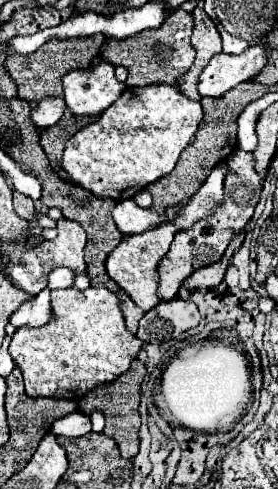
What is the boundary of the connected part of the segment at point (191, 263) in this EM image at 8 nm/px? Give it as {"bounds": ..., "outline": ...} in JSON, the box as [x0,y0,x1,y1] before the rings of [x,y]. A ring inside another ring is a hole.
{"bounds":[156,150,262,300],"outline":[[[236,150],[226,160],[226,164],[228,164],[230,172],[224,180],[224,202],[218,208],[218,212],[210,218],[196,222],[190,230],[178,232],[174,236],[166,256],[158,262],[156,272],[158,272],[158,296],[160,296],[160,300],[174,300],[178,294],[178,288],[194,270],[218,262],[218,258],[222,258],[228,242],[232,240],[234,232],[244,230],[246,222],[252,218],[252,212],[254,212],[254,208],[260,200],[260,192],[262,192],[260,176],[254,170],[254,158],[250,152]]]}

